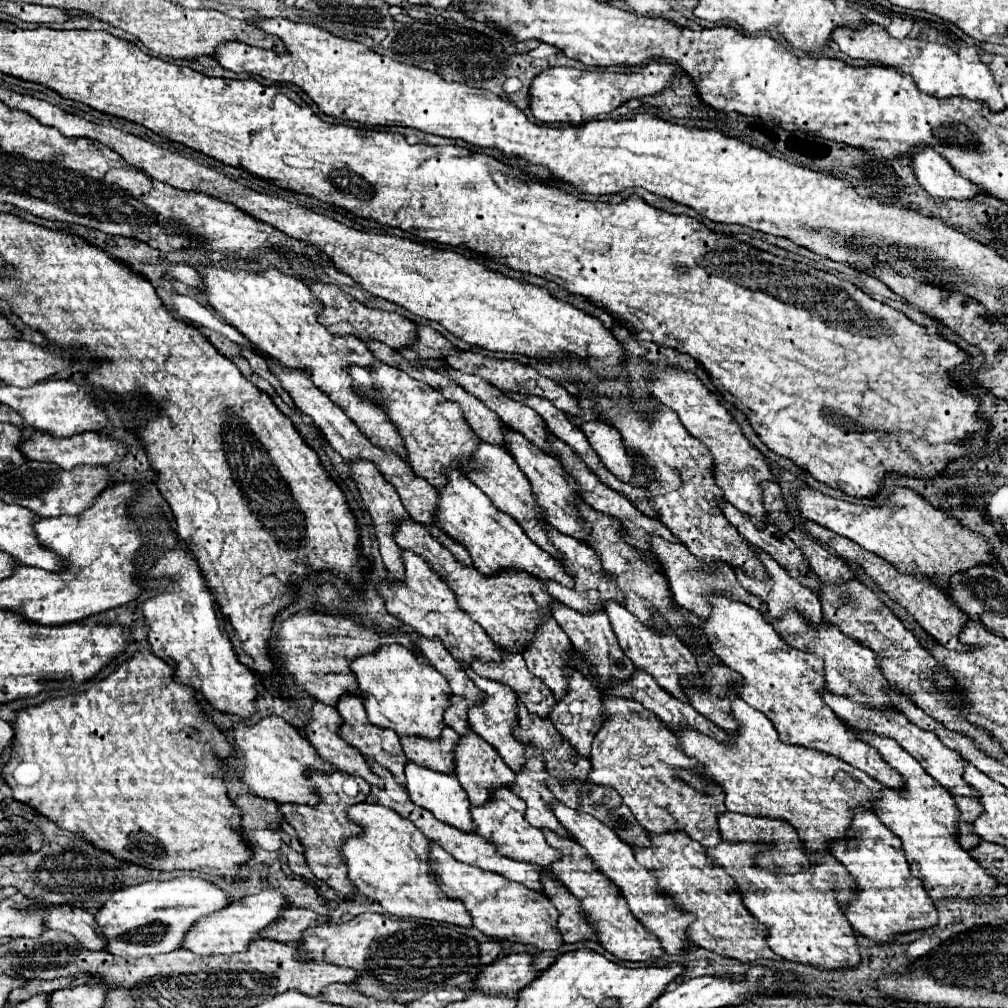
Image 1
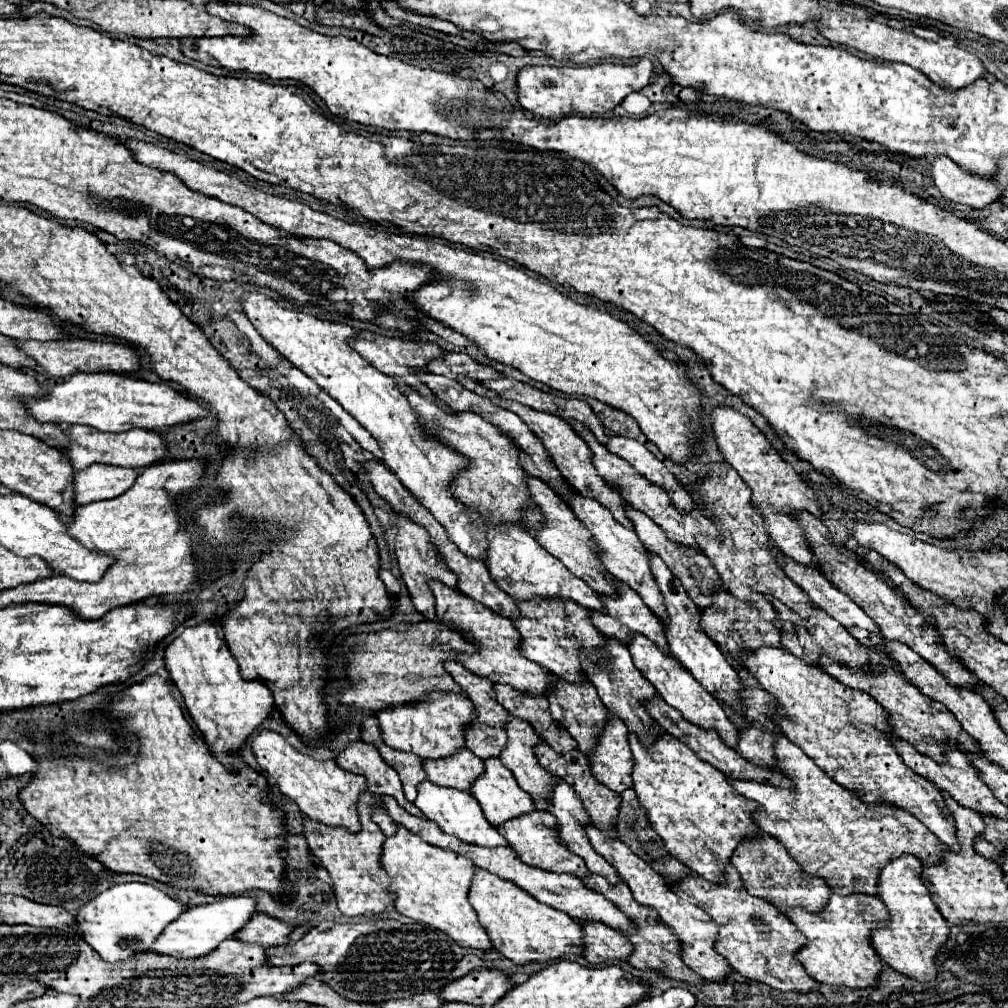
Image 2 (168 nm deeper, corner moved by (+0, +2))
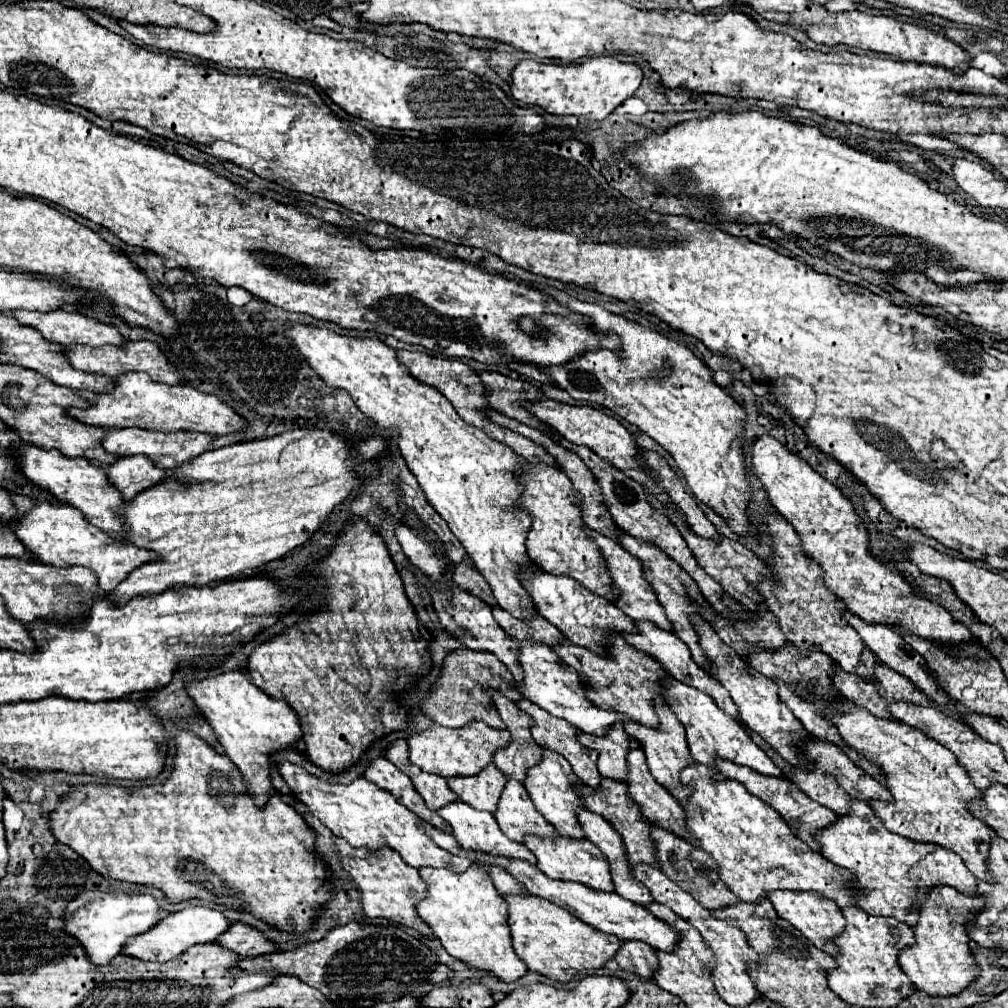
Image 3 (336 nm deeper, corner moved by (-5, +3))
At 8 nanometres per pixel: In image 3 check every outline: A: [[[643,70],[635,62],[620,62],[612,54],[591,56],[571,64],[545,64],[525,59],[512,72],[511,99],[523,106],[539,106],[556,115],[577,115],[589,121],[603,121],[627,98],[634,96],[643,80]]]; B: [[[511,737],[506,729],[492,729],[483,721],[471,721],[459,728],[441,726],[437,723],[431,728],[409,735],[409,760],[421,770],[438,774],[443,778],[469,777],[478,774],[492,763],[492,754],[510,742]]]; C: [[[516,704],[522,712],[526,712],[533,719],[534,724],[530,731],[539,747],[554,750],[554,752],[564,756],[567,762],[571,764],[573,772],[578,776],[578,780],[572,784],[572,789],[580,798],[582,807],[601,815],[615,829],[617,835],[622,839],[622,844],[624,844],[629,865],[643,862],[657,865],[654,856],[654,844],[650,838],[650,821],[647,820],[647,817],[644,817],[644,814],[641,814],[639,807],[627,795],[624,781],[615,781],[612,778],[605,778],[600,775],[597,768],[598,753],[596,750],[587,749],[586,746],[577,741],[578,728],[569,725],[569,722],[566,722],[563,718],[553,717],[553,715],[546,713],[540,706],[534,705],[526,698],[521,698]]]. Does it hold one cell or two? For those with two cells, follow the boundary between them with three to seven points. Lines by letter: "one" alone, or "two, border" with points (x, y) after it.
A: one
B: one
C: two, border (601, 775), (600, 782), (595, 786), (578, 780)

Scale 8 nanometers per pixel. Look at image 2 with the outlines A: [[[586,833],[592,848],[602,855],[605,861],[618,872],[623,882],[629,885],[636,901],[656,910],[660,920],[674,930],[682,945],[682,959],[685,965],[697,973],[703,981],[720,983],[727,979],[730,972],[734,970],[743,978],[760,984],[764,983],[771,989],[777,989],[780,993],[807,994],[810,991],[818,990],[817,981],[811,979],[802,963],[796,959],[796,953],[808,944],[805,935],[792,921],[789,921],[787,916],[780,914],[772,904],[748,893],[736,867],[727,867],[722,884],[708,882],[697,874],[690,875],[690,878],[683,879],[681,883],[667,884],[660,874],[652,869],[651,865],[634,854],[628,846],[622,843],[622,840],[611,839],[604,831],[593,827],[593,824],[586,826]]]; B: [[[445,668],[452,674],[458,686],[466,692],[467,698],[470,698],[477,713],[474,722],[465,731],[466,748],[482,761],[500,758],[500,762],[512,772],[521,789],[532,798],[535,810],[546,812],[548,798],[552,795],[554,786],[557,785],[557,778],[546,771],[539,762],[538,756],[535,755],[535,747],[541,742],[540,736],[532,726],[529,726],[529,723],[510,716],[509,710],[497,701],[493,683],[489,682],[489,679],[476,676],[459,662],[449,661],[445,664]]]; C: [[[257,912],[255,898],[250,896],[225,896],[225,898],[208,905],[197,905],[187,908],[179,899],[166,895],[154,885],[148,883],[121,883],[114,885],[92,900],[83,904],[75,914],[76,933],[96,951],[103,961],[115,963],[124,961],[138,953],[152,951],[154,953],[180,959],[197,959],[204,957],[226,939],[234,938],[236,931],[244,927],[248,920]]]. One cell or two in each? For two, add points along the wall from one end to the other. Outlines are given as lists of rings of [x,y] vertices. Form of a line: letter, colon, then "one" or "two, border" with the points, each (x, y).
A: two, border (669, 884), (678, 895), (701, 908), (719, 926), (714, 948), (733, 969)
B: two, border (510, 716), (505, 722), (504, 727), (507, 741), (499, 757)
C: two, border (187, 908), (159, 933), (149, 949)

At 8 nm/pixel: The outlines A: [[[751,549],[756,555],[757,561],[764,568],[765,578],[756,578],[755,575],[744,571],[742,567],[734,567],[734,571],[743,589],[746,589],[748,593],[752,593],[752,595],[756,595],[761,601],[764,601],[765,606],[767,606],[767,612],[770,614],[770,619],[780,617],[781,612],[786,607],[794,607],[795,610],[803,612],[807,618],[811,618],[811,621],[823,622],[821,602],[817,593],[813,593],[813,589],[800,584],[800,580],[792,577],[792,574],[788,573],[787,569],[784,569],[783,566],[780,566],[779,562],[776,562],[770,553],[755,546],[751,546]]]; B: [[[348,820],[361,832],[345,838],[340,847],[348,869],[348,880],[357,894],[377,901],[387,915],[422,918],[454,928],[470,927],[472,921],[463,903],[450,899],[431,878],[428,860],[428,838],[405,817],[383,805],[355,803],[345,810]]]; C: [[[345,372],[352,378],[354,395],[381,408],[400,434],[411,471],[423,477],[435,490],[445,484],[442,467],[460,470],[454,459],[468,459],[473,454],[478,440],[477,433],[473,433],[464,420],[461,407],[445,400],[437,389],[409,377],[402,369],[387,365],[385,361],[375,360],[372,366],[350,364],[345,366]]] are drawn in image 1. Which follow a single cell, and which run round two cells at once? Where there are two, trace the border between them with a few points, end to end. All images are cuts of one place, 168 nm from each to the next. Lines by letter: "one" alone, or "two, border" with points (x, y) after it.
A: one
B: one
C: one

